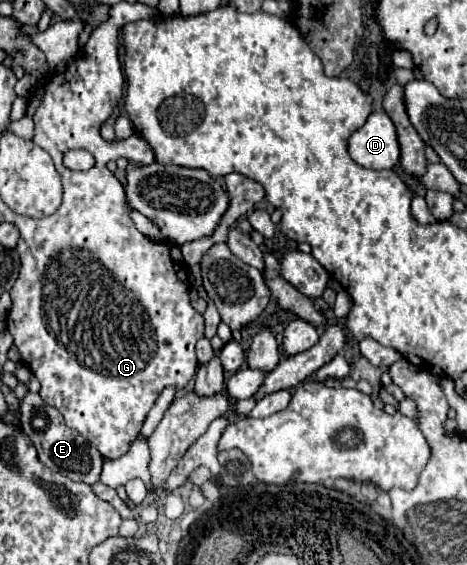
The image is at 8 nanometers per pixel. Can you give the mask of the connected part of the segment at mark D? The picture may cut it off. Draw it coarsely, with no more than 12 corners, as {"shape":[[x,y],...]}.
{"shape":[[380,111],[348,137],[360,167],[394,169],[396,127]]}

